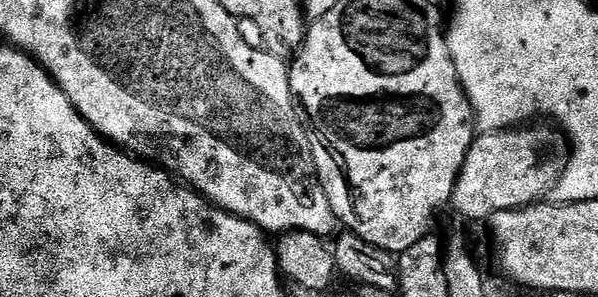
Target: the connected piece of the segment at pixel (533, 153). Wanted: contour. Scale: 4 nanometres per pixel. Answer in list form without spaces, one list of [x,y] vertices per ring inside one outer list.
[[[530,122],[525,126],[515,126],[500,132],[482,132],[475,135],[454,187],[452,208],[470,220],[485,221],[500,210],[516,210],[537,204],[545,197],[542,195],[545,192],[547,195],[564,174],[571,151],[572,144],[565,131],[550,122]]]

